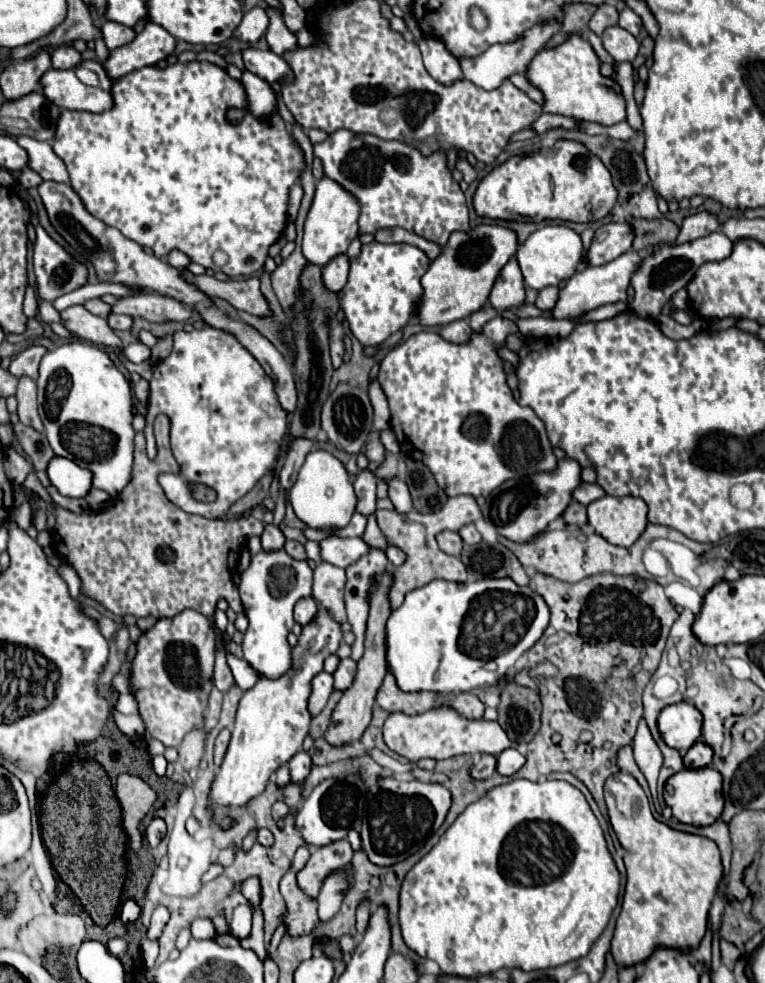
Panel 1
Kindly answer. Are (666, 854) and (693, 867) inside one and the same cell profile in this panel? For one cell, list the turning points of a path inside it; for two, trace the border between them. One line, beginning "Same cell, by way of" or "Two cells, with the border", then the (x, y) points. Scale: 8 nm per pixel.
Same cell, by way of (680, 861)

